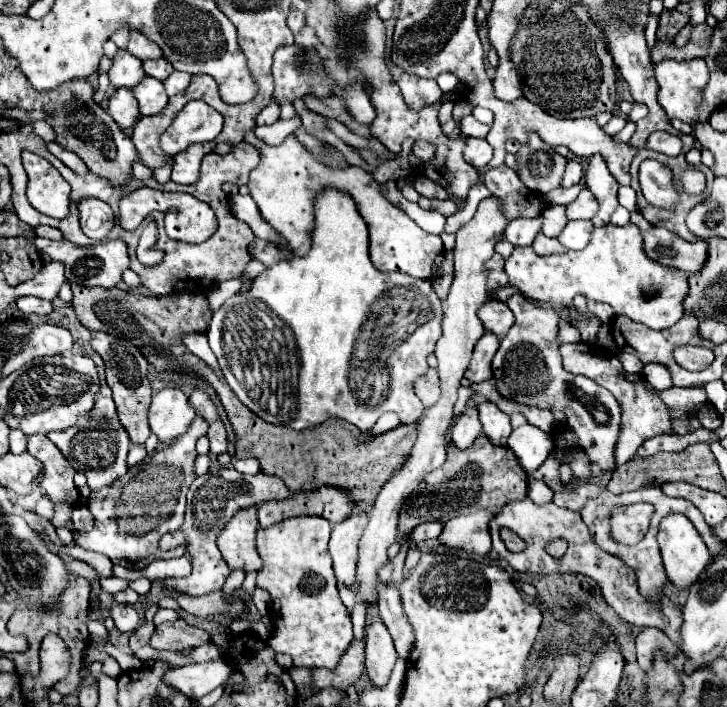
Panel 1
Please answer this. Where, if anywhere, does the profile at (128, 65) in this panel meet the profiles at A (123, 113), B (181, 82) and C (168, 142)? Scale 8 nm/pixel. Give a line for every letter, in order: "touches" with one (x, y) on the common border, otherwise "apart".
A: touches (124, 87)
B: apart
C: apart

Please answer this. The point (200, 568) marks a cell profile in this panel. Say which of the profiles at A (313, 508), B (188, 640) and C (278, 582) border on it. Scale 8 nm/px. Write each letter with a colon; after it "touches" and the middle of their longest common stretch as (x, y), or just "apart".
A: touches (274, 499)
B: apart
C: apart

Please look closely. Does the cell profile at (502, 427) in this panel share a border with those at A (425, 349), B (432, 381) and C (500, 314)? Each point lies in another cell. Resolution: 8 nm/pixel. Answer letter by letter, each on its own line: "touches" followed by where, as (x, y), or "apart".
A: apart
B: apart
C: apart

